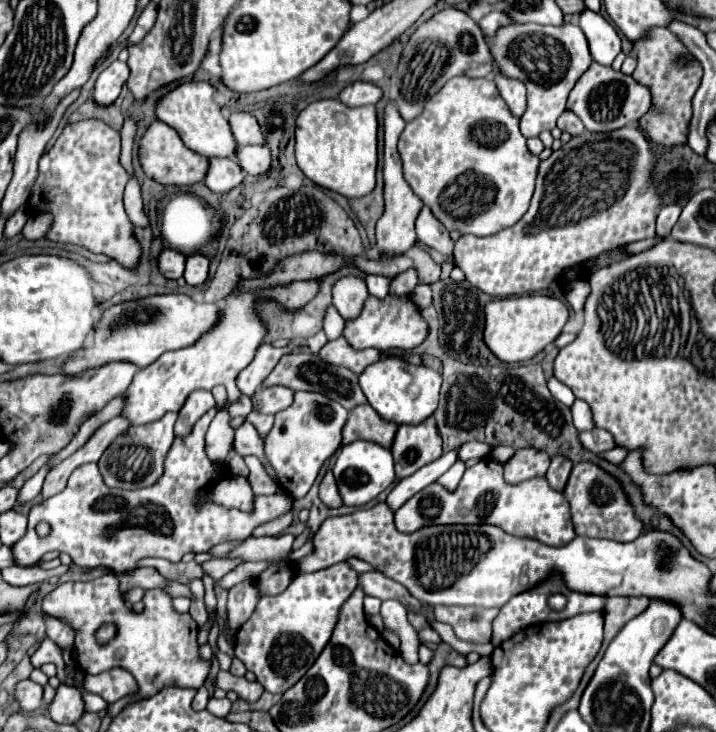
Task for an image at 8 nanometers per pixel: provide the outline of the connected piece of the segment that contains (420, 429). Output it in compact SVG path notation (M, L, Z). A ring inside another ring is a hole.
M431 416L417 426L399 426L395 442L391 446L391 454L395 458L395 472L399 478L407 478L425 464L439 458L443 450L441 436L435 428L435 418Z

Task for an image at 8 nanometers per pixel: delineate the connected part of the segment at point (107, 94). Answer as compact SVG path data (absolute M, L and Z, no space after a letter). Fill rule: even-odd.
M115 60L113 64L109 64L109 66L99 74L99 78L97 78L97 82L95 82L93 102L95 102L97 106L111 106L111 104L117 100L117 96L119 96L123 84L127 82L129 75L129 66L127 66L125 62Z

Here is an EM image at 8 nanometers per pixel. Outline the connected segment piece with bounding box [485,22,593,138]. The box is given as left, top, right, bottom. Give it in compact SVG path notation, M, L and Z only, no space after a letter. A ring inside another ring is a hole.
M565 22L561 28L541 24L509 24L499 28L495 36L485 36L495 70L507 78L521 80L527 86L527 112L521 116L521 134L525 138L553 130L557 118L565 112L567 96L579 76L591 66L587 38L577 22Z

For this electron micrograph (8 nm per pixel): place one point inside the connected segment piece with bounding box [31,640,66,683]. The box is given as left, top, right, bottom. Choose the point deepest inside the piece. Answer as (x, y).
(49, 652)

